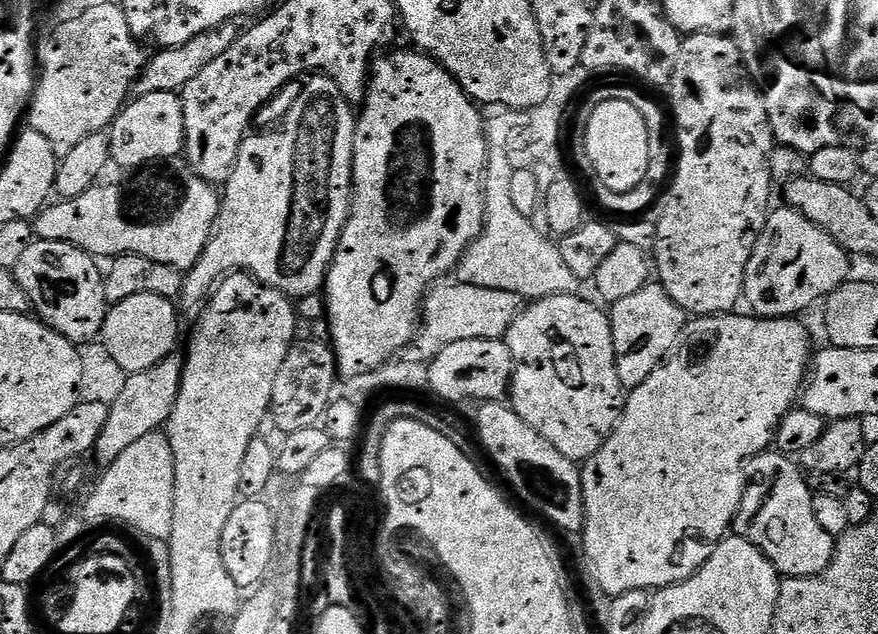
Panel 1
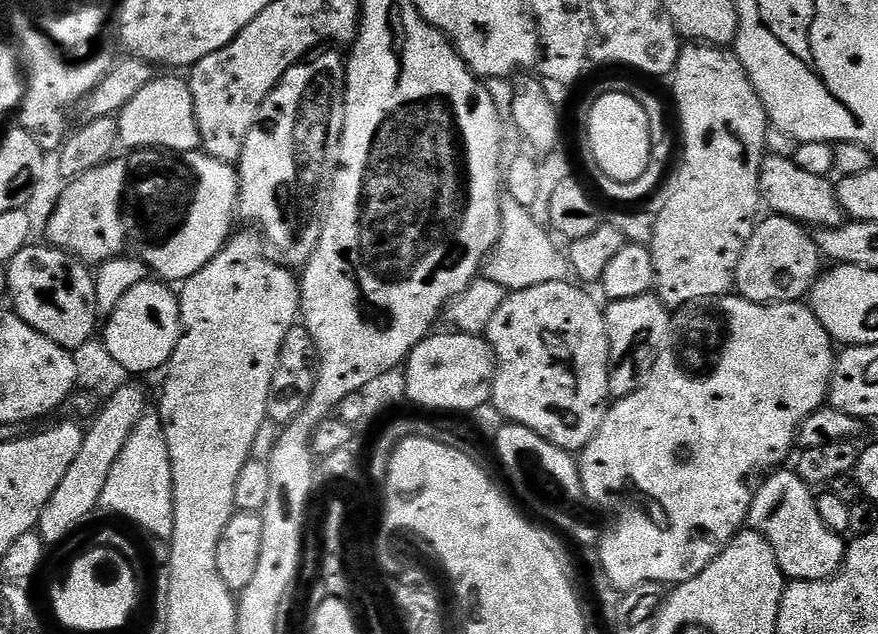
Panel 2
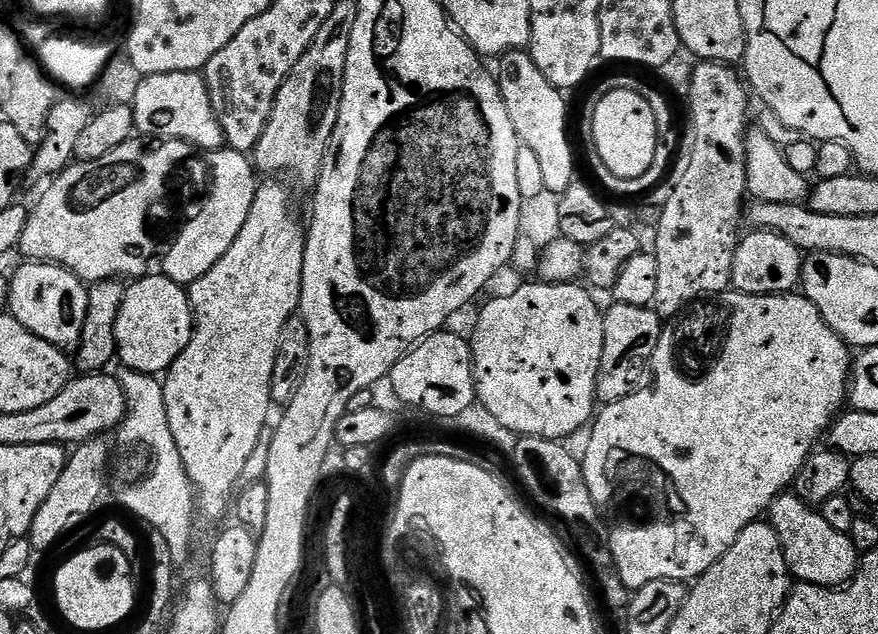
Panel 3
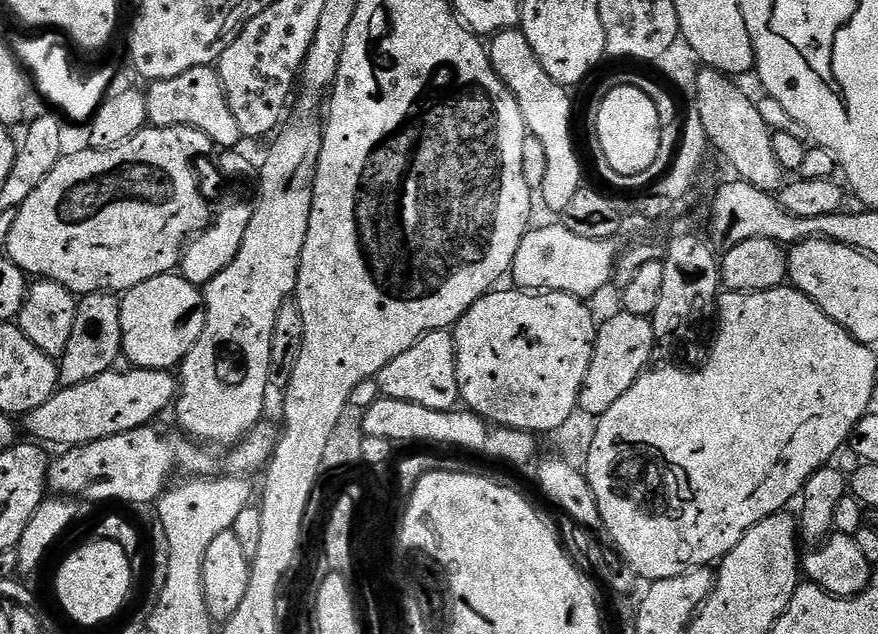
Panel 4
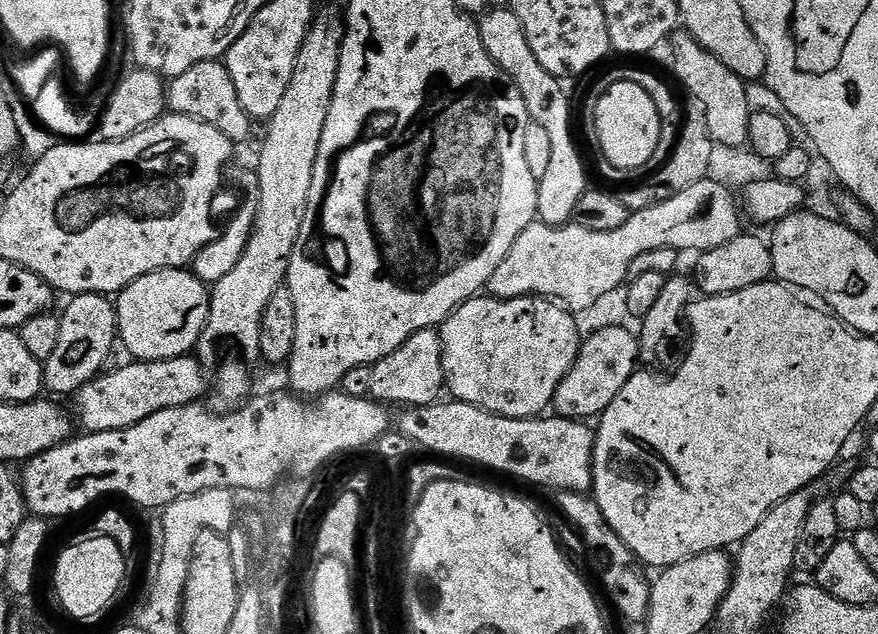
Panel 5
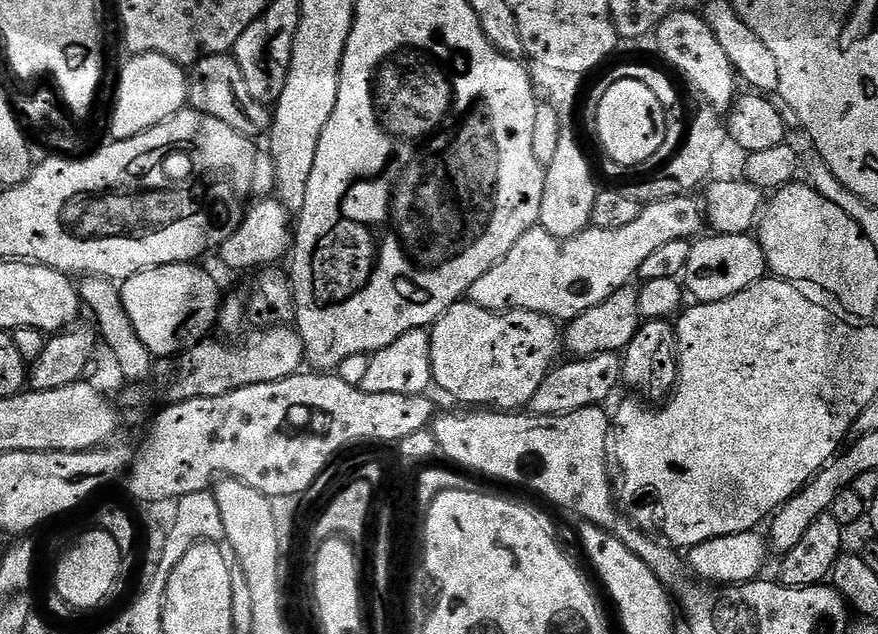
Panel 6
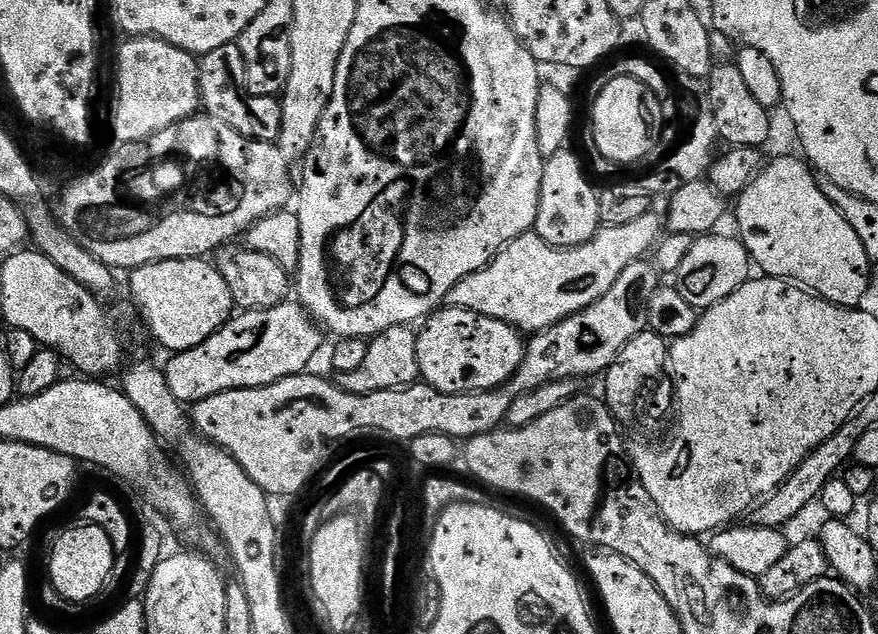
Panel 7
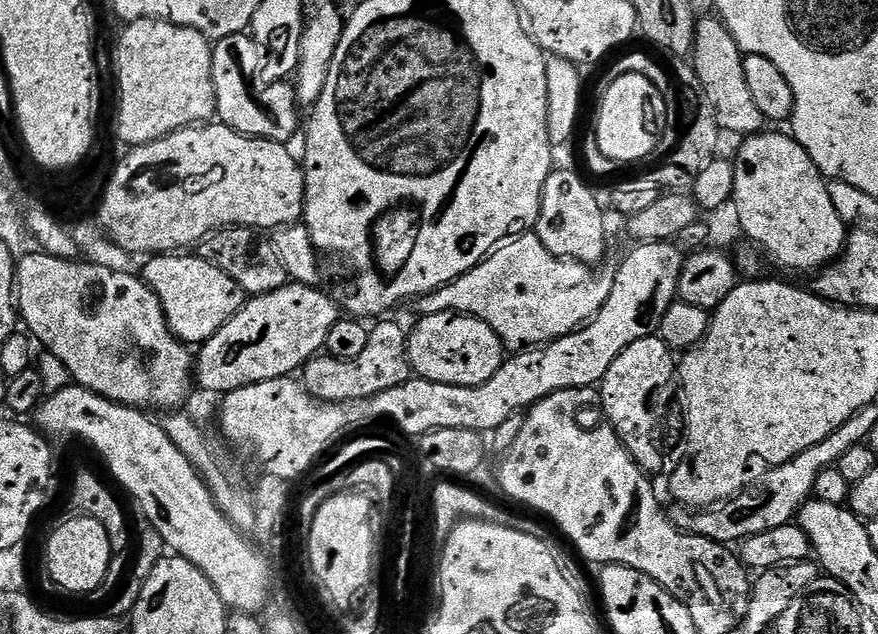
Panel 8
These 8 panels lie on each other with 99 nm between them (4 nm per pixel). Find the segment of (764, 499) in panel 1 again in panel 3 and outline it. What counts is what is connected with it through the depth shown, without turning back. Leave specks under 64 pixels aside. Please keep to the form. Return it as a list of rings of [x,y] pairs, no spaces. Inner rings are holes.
[[[795,494],[779,496],[770,509],[770,523],[778,534],[786,566],[793,577],[797,576],[800,584],[813,584],[819,588],[843,589],[856,574],[858,553],[851,535],[834,530],[826,522],[823,511],[804,503]]]

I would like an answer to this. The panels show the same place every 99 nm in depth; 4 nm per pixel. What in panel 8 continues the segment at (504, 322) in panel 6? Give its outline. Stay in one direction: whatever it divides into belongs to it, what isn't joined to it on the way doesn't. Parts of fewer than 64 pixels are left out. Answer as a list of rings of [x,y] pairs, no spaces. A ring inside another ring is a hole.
[[[459,312],[420,316],[417,321],[408,332],[408,361],[419,379],[473,388],[482,386],[482,382],[490,382],[504,365],[505,346],[486,322]]]

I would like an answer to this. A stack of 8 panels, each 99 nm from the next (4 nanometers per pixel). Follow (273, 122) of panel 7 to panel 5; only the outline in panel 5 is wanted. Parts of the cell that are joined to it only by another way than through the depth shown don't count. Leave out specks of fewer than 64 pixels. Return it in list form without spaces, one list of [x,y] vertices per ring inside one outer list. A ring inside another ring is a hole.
[[[220,60],[198,62],[198,66],[190,66],[186,74],[171,77],[166,84],[166,108],[169,113],[193,116],[214,126],[214,130],[222,130],[222,134],[233,142],[246,139],[254,127],[252,117],[242,110],[242,102],[238,99],[238,90],[234,87],[234,78],[230,78],[227,63]]]

